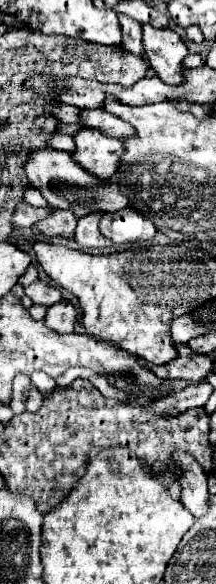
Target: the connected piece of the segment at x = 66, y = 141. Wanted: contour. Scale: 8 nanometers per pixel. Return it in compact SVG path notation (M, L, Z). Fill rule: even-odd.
M57 132L57 134L53 134L51 138L49 138L49 142L51 142L51 146L53 148L57 148L57 150L65 150L65 152L75 152L75 140L71 138L71 136L67 136L67 134L61 134L61 132Z

